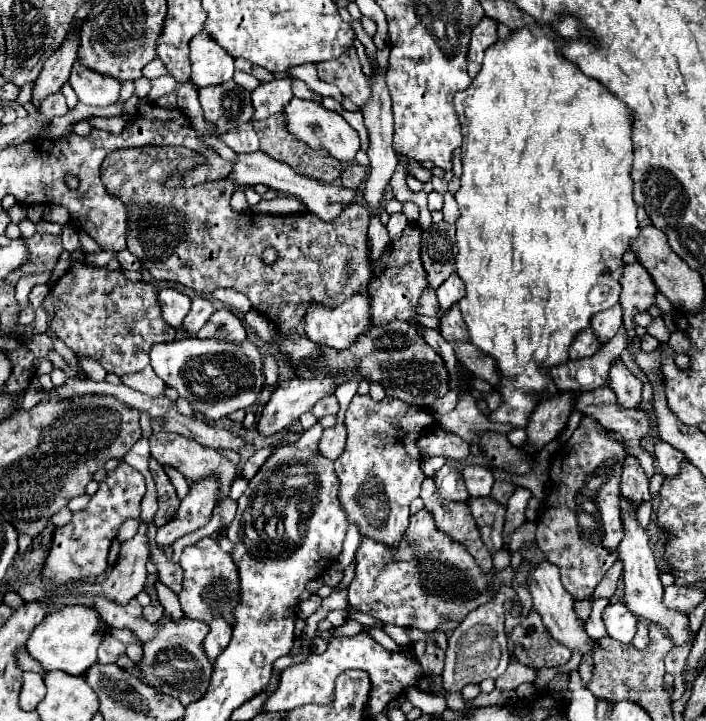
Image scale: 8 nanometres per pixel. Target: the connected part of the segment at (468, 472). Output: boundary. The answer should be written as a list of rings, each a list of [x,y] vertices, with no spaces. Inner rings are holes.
[[[468,465],[462,469],[462,477],[466,481],[470,497],[490,495],[490,489],[494,485],[494,477],[492,477],[490,469],[480,467],[480,465]]]

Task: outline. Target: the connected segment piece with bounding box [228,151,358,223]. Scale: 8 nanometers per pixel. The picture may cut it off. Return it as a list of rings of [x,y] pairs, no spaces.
[[[256,151],[256,153],[250,153],[250,155],[236,155],[236,161],[232,163],[232,171],[230,171],[228,179],[236,181],[238,185],[258,185],[258,183],[264,183],[264,185],[268,185],[270,189],[274,189],[278,193],[294,195],[304,205],[308,205],[308,209],[312,213],[316,213],[320,219],[324,219],[328,223],[332,219],[338,219],[344,213],[344,207],[348,207],[354,201],[356,193],[358,193],[358,191],[352,191],[352,189],[344,189],[344,187],[338,187],[338,185],[324,185],[324,183],[320,183],[316,179],[308,179],[304,175],[298,175],[286,163],[272,159],[266,153],[262,153],[262,151]]]

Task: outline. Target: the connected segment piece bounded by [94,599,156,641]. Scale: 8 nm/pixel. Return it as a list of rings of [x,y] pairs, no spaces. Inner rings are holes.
[[[96,599],[96,609],[104,615],[104,619],[118,629],[132,629],[140,641],[148,641],[156,633],[156,623],[148,623],[142,617],[142,607],[136,599],[130,599],[128,605],[110,603],[106,599]]]

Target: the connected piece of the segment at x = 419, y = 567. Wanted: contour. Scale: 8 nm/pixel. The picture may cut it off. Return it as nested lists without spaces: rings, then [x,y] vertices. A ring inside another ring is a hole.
[[[422,509],[410,515],[410,525],[398,547],[390,549],[372,539],[362,539],[356,551],[356,577],[348,587],[348,605],[384,623],[432,633],[446,621],[460,623],[472,609],[492,601],[502,585],[512,587],[516,581],[528,589],[528,575],[534,567],[524,559],[518,569],[496,571],[492,567],[484,571],[462,543],[454,543],[452,537],[436,531],[432,515]]]

